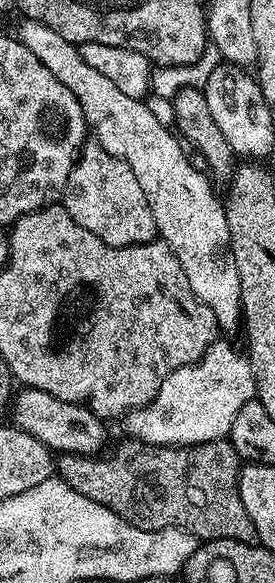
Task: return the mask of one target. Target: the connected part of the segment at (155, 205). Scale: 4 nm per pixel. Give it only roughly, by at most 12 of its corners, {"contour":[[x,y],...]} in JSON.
{"contour":[[50,25],[20,43],[125,159],[221,332],[242,323],[224,206],[173,128]]}

